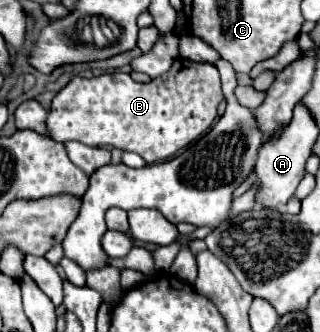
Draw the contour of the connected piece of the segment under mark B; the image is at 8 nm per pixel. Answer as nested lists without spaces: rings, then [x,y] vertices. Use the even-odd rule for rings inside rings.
[[[176,58],[172,70],[150,80],[148,84],[138,84],[124,72],[100,74],[94,78],[72,76],[70,82],[54,96],[46,128],[56,142],[82,142],[86,146],[112,146],[124,152],[140,154],[146,164],[162,162],[174,156],[178,150],[186,148],[192,140],[202,136],[218,116],[218,106],[224,100],[220,74],[214,64],[198,64],[186,58]]]

